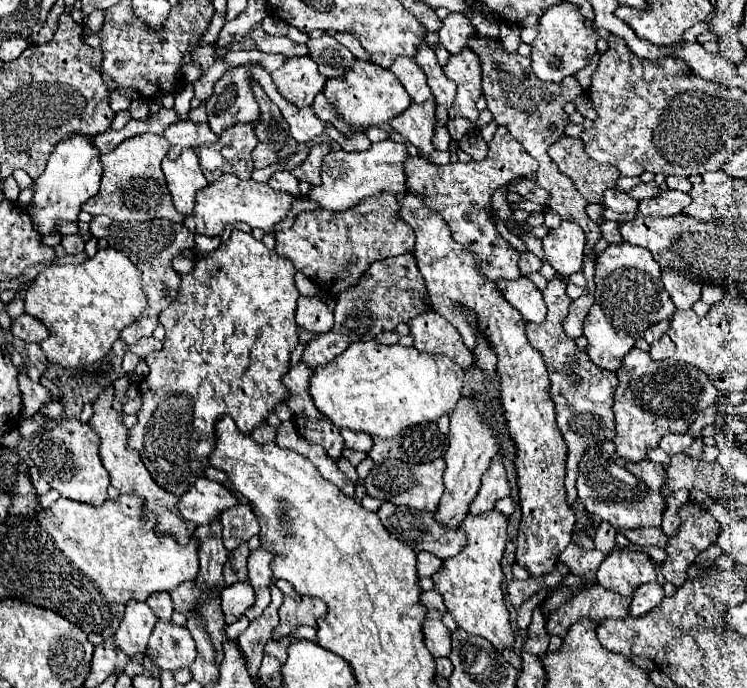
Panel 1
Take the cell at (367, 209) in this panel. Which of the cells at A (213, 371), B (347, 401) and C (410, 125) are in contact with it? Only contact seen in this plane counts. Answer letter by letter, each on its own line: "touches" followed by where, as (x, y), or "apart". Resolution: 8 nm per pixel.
A: touches (287, 258)
B: apart
C: apart

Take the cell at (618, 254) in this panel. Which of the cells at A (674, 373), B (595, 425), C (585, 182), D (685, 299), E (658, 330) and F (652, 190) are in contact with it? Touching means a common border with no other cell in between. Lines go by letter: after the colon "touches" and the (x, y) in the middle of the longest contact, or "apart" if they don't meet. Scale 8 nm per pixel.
A: touches (623, 357)
B: touches (596, 364)
C: apart
D: touches (666, 291)
E: touches (654, 324)
F: apart

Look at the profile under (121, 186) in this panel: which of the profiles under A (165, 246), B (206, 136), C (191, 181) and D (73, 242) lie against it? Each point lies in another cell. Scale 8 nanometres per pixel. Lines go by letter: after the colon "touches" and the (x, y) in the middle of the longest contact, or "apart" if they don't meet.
A: touches (138, 221)
B: touches (168, 143)
C: touches (168, 190)
D: apart

